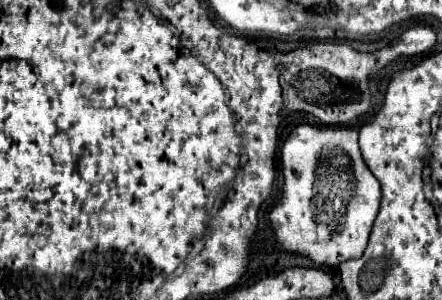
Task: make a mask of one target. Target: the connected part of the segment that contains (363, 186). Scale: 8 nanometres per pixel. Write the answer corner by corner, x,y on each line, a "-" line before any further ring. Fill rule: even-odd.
300,123
286,137
280,149
280,165
284,175
282,195
270,211
270,225
276,243
286,253
302,255
316,265
328,267
336,267
348,259
358,259
364,253
372,223
380,209
380,183
364,165
358,135
360,131
356,127
316,127
310,123
-
328,149
340,149
340,153
348,153
348,161
356,165
356,173
352,173
352,177
356,177
356,189
352,189
352,197
348,197
348,209
344,209
340,225
324,225
324,221
320,221
320,209
316,209
316,165
320,165
320,157
324,157

